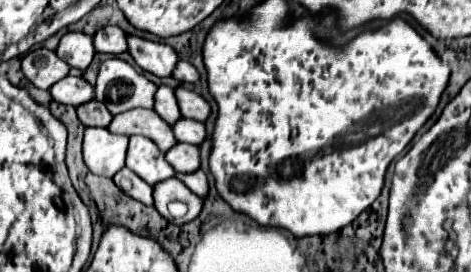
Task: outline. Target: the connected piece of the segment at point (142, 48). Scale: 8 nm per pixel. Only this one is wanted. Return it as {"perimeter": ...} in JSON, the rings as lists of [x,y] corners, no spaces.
{"perimeter":[[[133,35],[127,37],[127,43],[129,43],[131,57],[135,59],[135,63],[143,71],[153,73],[157,77],[171,77],[173,75],[173,69],[175,69],[179,57],[171,45],[133,37]]]}

